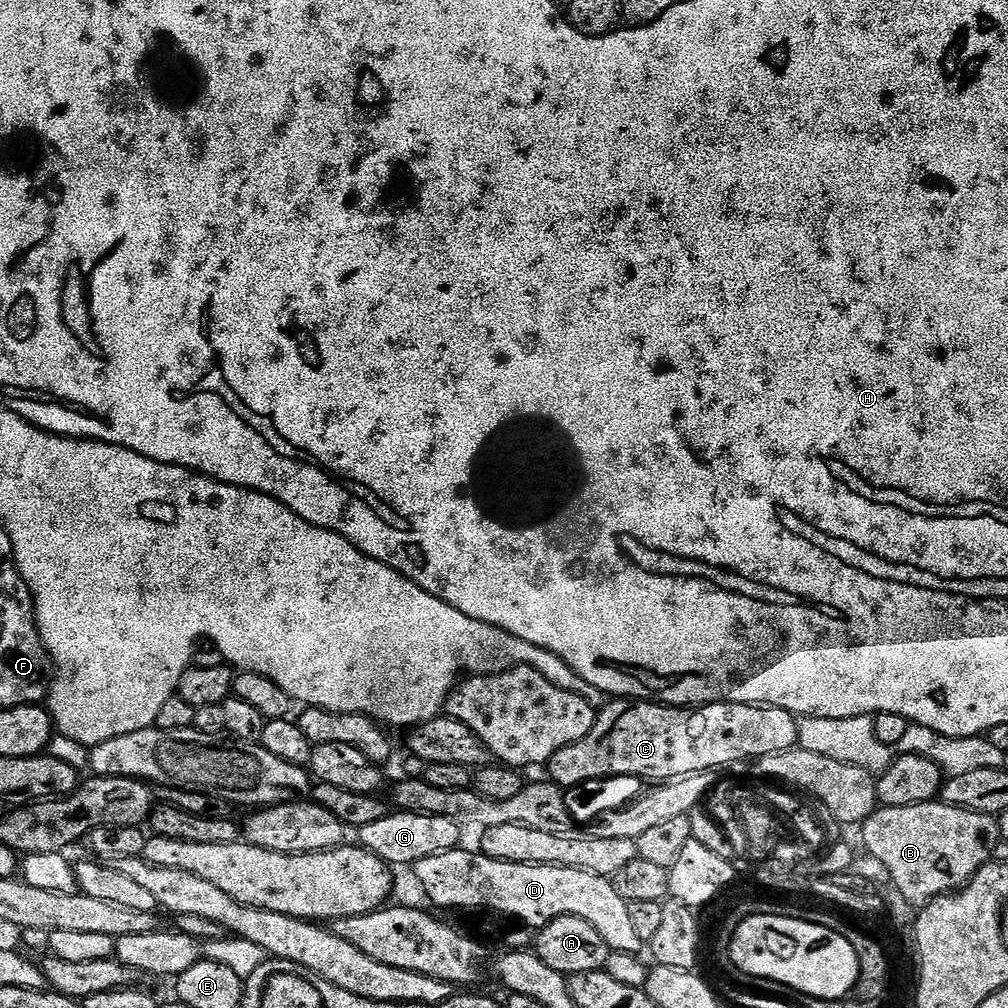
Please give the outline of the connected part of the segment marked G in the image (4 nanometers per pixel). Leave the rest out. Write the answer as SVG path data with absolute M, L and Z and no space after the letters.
M392 810L387 816L378 818L378 822L370 822L370 826L358 829L358 836L359 843L378 858L382 858L385 864L415 866L422 858L430 858L434 854L461 847L460 832L462 833L462 825L445 816Z

